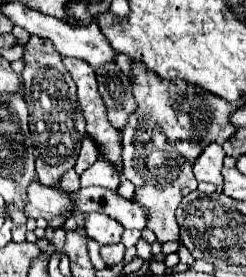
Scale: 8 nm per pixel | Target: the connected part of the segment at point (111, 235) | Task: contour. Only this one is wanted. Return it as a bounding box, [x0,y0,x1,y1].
[85,212,123,246]

